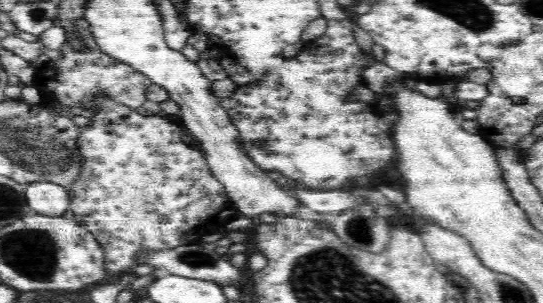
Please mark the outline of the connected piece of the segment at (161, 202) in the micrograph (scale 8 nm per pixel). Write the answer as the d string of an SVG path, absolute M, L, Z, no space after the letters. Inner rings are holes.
M100 96L99 100L93 101L93 105L96 105L96 111L94 111L94 118L91 119L90 126L79 127L81 128L81 135L79 135L77 146L79 146L79 152L84 158L84 165L79 177L77 177L77 181L68 188L71 195L68 206L74 213L74 219L79 222L79 225L88 229L103 248L105 254L104 266L107 270L113 273L126 273L129 269L135 267L136 255L140 251L173 249L182 245L197 244L203 235L209 235L209 233L213 233L213 231L217 231L222 227L227 228L226 223L229 223L231 218L237 215L238 209L229 199L224 185L211 173L202 151L192 148L190 144L185 144L181 141L184 134L183 127L177 126L175 121L167 120L162 114L153 115L147 113L145 116L136 112L135 109L115 103L105 98L105 96Z

